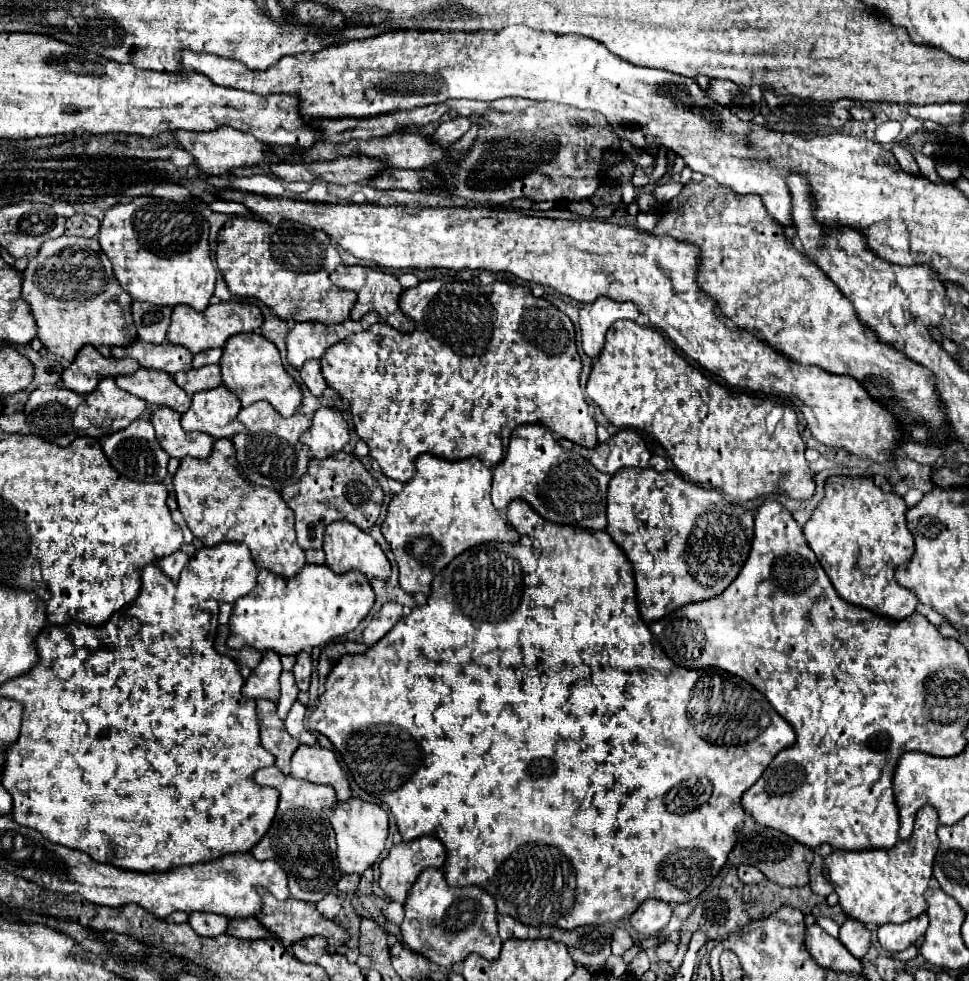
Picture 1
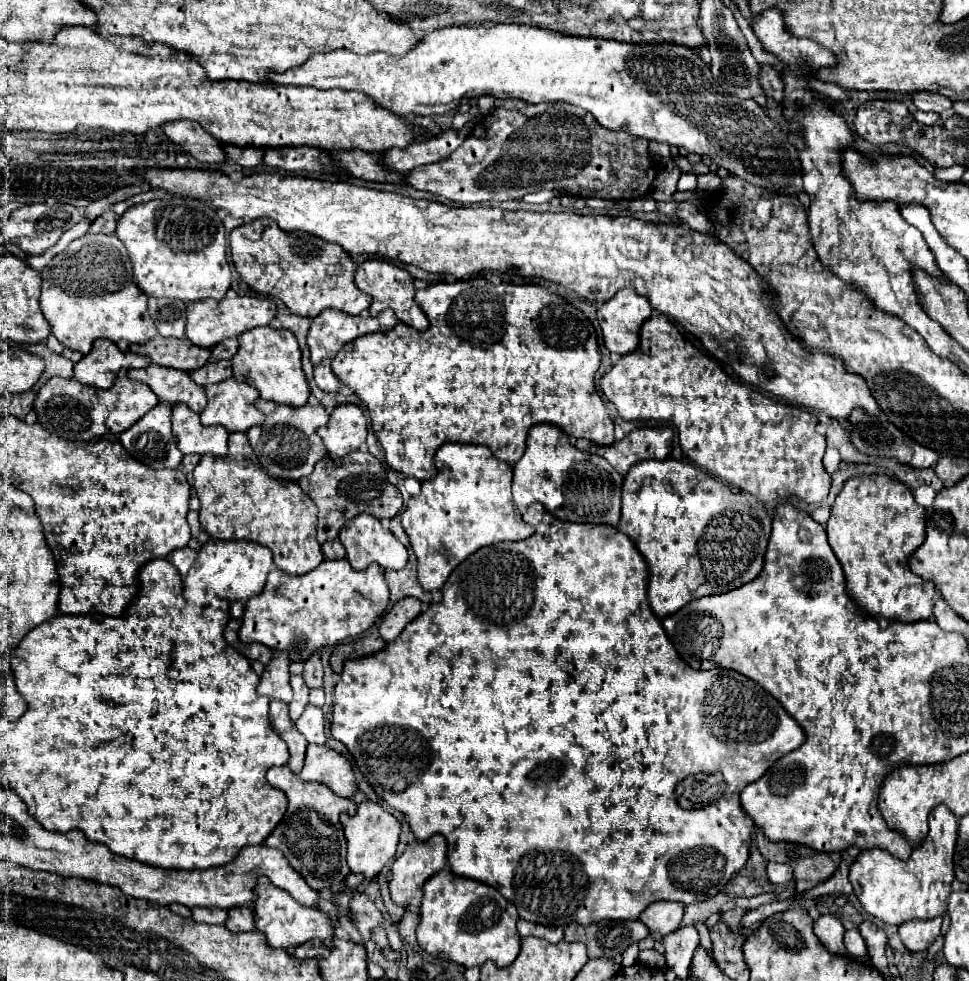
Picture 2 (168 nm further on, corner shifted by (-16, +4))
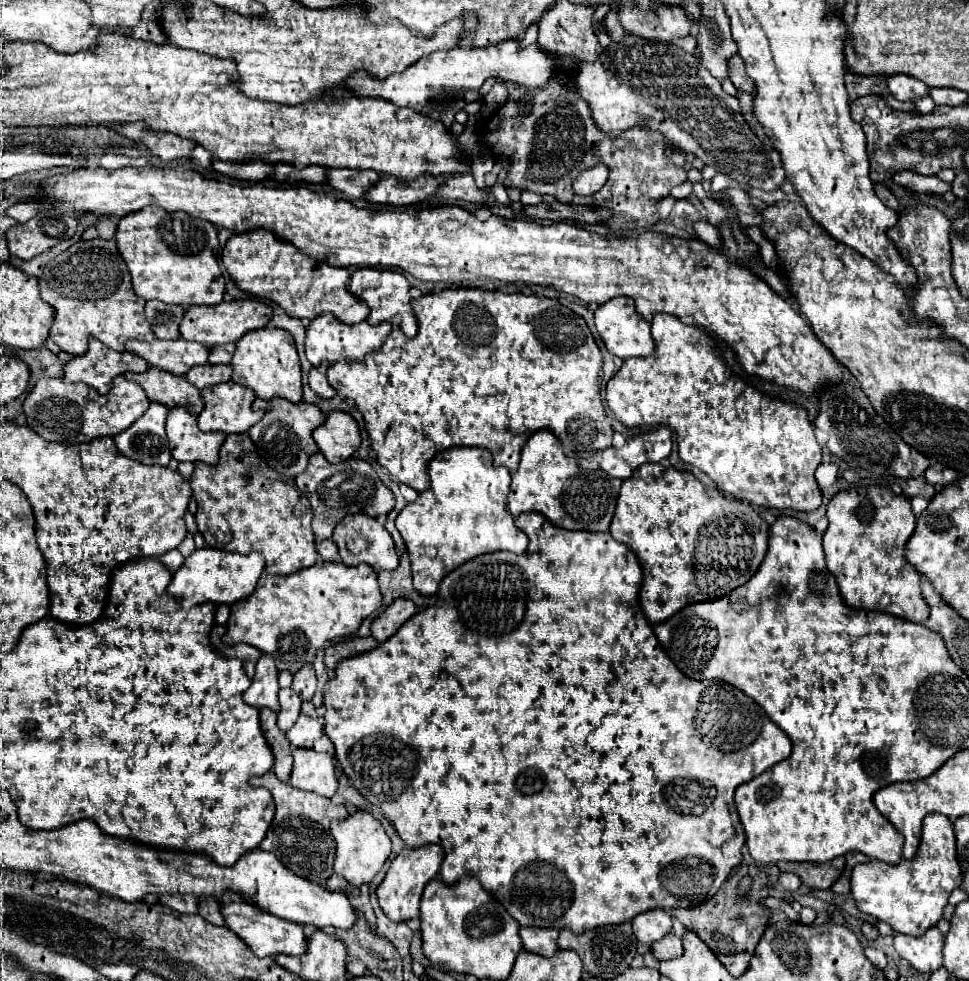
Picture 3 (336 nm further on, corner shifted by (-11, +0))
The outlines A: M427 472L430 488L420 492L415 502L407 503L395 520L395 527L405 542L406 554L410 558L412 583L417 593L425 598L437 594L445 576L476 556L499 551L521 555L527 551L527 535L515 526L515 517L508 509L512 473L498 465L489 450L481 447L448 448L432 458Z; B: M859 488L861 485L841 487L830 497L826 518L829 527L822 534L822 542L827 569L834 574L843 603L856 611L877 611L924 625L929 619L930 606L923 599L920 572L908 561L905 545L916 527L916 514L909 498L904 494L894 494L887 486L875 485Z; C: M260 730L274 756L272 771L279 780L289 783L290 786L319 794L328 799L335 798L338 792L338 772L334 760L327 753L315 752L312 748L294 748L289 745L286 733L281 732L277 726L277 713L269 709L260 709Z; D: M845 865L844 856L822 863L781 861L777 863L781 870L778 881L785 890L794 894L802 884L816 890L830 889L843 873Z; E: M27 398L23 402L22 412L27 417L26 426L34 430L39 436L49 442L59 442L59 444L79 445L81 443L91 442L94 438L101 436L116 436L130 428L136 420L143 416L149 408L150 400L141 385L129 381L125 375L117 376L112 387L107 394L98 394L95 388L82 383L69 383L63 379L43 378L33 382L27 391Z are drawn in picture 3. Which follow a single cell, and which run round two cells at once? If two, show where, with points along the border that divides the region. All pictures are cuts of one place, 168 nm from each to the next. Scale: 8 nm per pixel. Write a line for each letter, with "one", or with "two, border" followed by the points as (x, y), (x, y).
A: one
B: one
C: two, border (292, 749), (293, 761), (288, 782)
D: two, border (781, 873), (783, 871), (794, 873), (802, 883)
E: one

